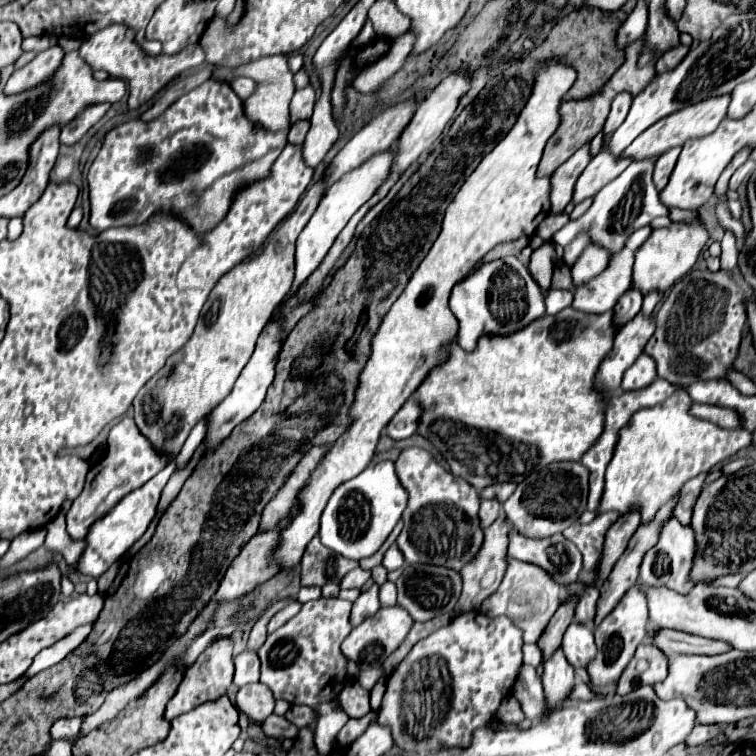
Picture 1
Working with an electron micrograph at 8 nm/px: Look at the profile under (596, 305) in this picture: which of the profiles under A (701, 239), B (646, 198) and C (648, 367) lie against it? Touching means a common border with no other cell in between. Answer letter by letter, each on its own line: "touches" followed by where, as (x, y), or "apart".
A: touches (633, 256)
B: touches (627, 240)
C: apart

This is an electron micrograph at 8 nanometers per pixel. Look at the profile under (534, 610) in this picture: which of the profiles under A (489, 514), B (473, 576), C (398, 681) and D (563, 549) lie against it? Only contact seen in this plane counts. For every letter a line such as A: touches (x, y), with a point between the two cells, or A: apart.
A: apart
B: touches (498, 585)
C: touches (509, 619)
D: touches (538, 566)

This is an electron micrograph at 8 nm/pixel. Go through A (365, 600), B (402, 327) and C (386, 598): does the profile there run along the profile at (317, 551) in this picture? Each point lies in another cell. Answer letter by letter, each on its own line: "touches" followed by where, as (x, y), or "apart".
A: apart
B: touches (306, 547)
C: apart

